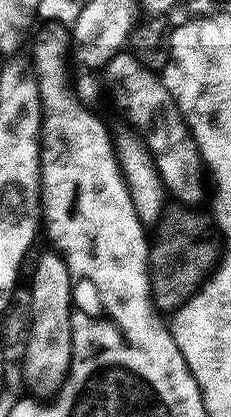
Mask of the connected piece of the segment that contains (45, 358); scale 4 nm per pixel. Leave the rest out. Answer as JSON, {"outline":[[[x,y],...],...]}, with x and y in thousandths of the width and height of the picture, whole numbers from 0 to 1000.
{"outline":[[[221,609],[190,612],[160,626],[156,652],[139,659],[139,736],[130,734],[130,782],[117,787],[104,861],[113,885],[95,892],[113,928],[143,938],[134,945],[190,962],[221,959],[255,938],[312,873],[320,671],[294,652],[294,633],[277,628],[273,609]]]}

